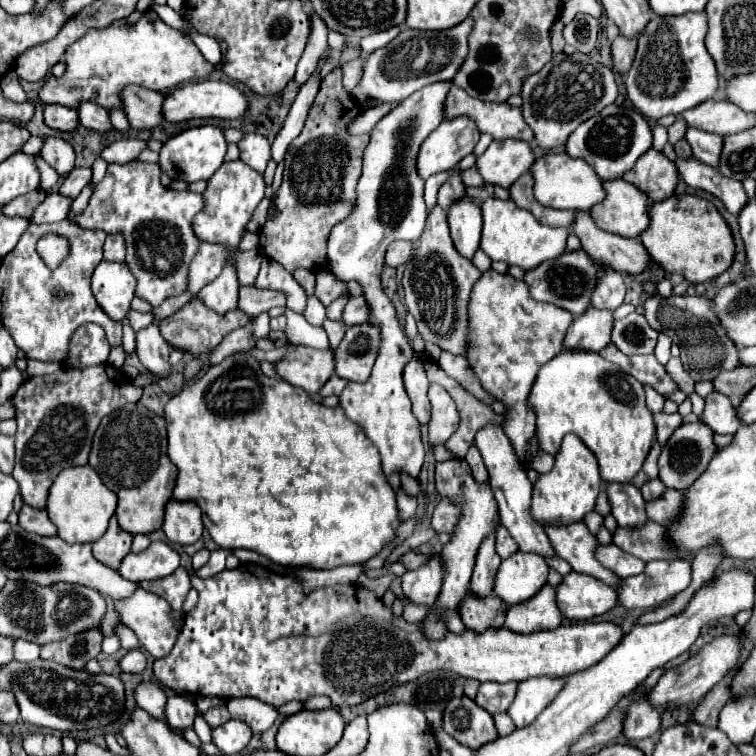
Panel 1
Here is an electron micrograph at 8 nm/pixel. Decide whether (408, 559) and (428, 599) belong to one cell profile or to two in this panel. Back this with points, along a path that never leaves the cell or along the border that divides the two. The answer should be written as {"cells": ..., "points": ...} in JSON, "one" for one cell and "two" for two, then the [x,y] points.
{"cells":"two","points":[[409,570],[419,569],[419,566],[424,566],[434,555]]}

